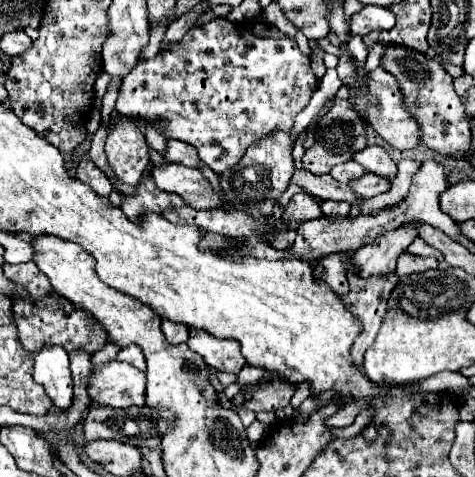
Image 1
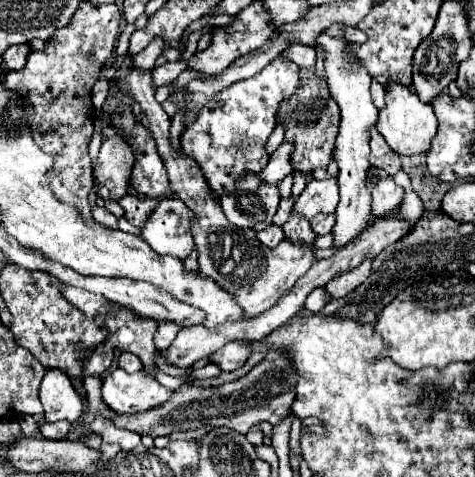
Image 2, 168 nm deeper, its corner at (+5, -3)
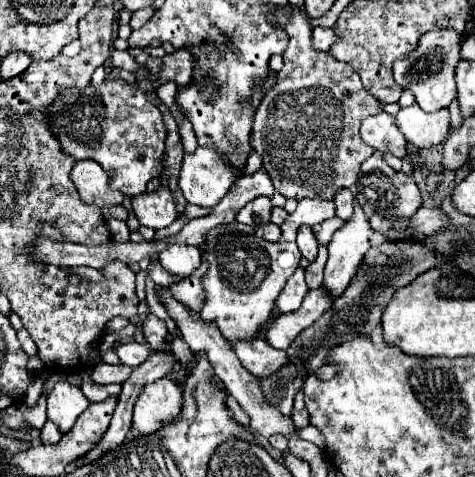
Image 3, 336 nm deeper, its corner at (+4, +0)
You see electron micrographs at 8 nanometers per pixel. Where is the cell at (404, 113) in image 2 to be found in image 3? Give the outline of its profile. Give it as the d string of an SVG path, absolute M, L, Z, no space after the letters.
M416 103L404 107L396 115L404 137L418 149L428 149L442 143L450 133L450 113L440 109L436 113L422 111Z

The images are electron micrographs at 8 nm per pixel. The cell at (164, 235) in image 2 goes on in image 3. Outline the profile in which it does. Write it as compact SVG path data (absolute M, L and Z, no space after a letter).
M174 245L168 247L158 255L162 267L176 277L178 281L188 279L200 265L200 251L198 247L188 247L188 245Z

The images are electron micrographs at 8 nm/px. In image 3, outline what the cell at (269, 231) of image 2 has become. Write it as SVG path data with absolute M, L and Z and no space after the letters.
M274 223L260 225L260 227L254 229L254 233L256 233L260 239L266 239L266 241L280 241L280 227L274 225Z

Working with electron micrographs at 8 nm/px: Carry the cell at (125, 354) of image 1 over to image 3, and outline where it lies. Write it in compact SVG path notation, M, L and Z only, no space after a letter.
M128 341L116 347L116 353L120 357L120 361L124 365L130 367L138 367L140 363L144 363L150 357L150 347L148 343L136 343L136 341Z

